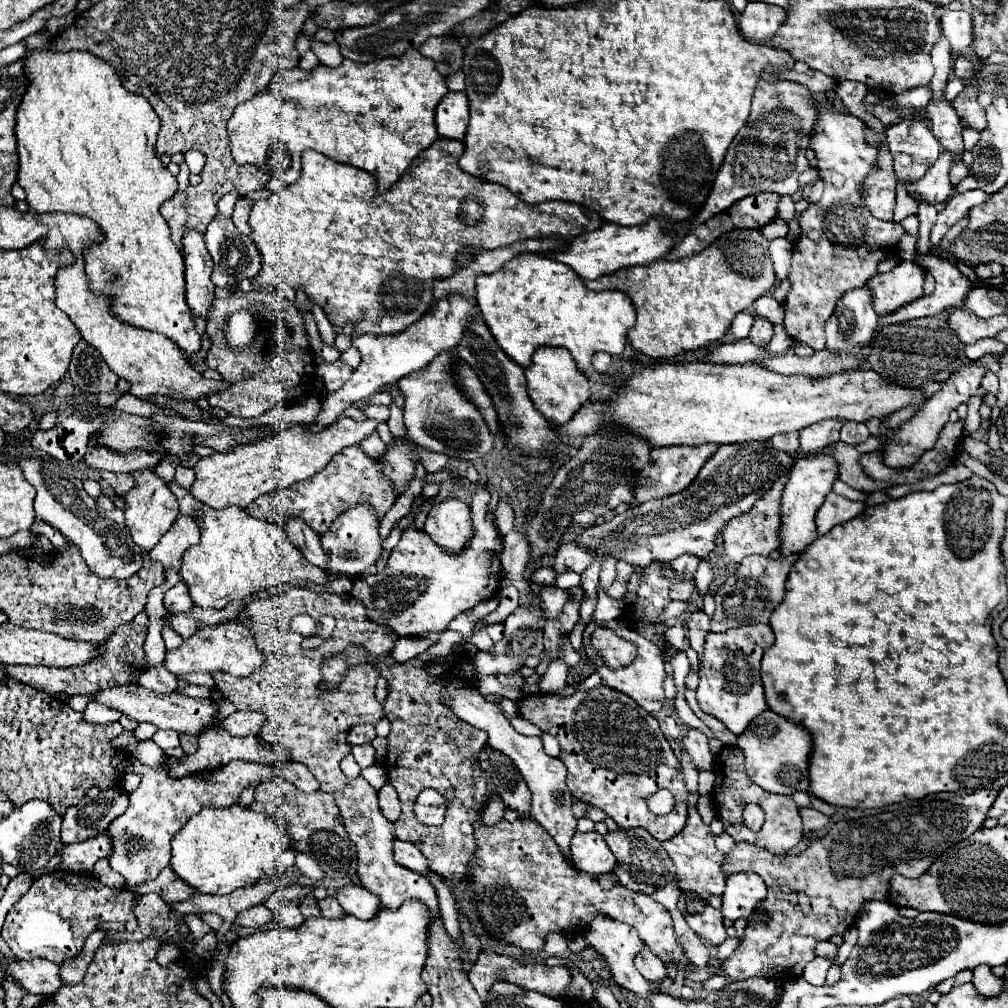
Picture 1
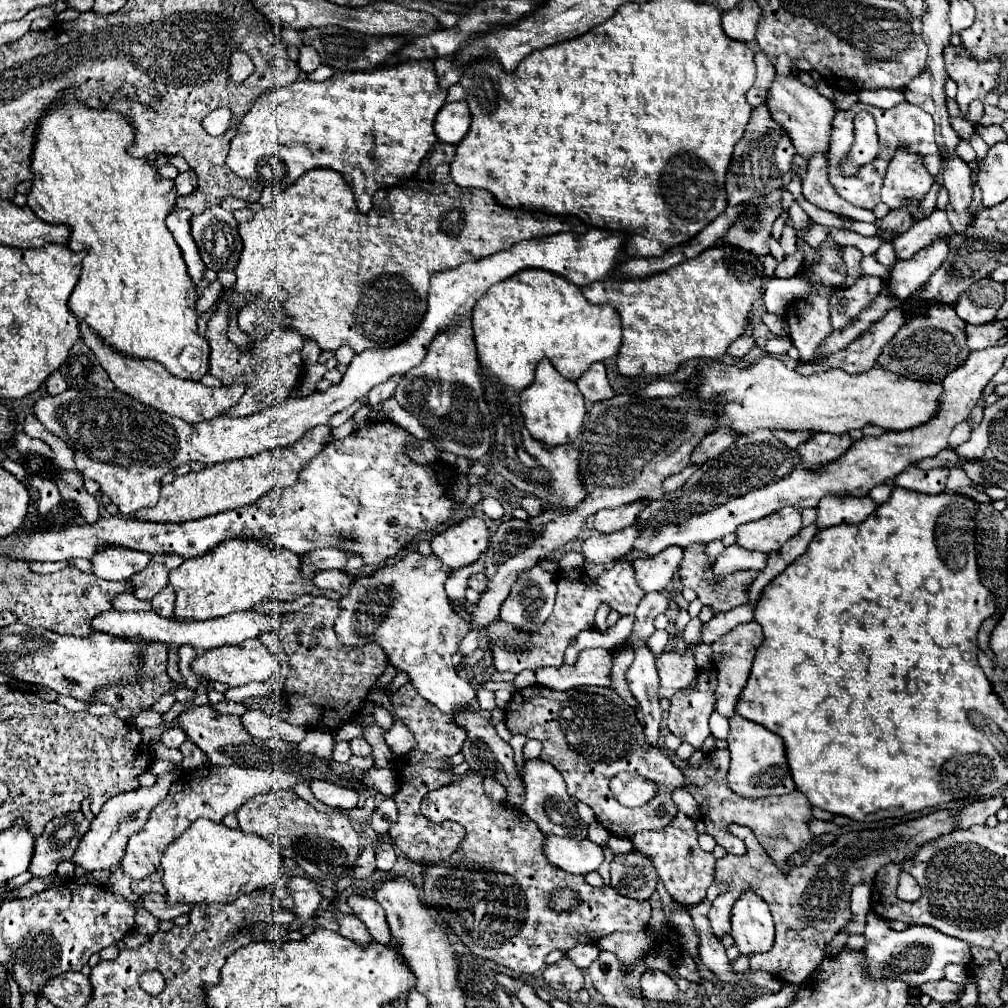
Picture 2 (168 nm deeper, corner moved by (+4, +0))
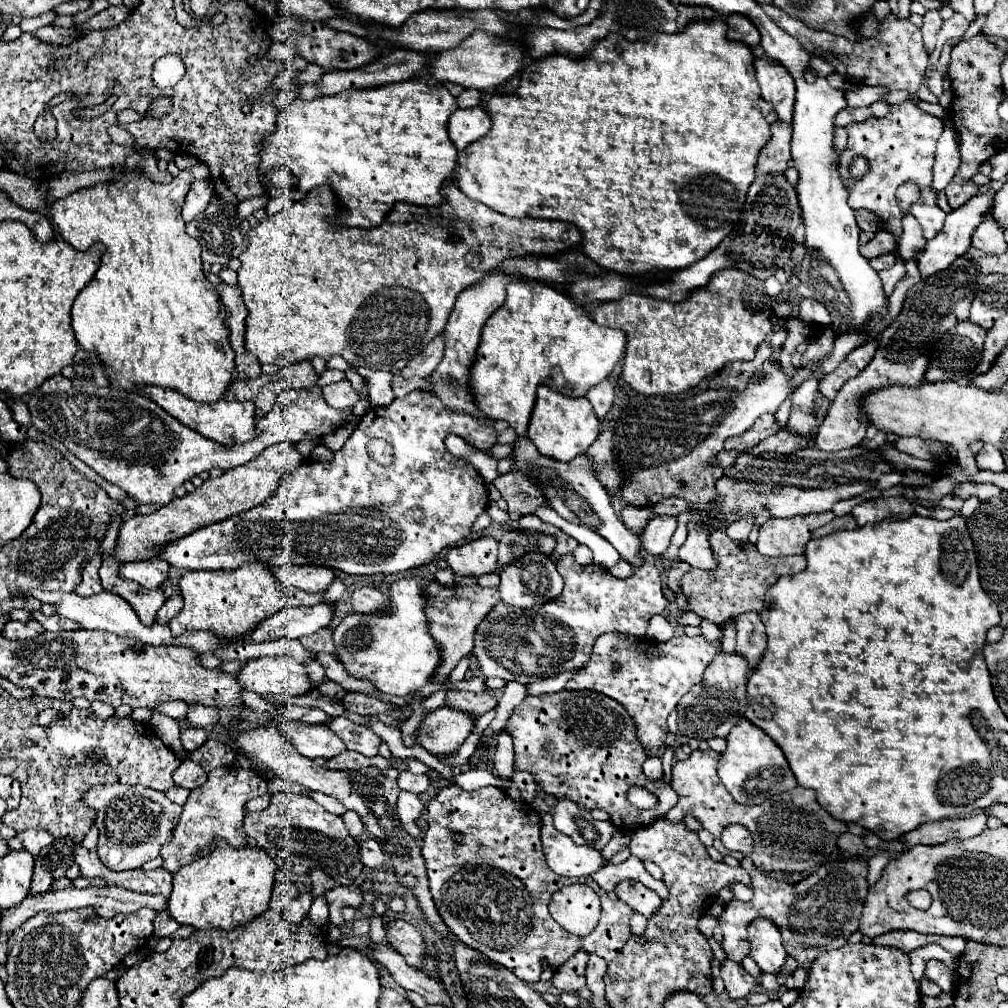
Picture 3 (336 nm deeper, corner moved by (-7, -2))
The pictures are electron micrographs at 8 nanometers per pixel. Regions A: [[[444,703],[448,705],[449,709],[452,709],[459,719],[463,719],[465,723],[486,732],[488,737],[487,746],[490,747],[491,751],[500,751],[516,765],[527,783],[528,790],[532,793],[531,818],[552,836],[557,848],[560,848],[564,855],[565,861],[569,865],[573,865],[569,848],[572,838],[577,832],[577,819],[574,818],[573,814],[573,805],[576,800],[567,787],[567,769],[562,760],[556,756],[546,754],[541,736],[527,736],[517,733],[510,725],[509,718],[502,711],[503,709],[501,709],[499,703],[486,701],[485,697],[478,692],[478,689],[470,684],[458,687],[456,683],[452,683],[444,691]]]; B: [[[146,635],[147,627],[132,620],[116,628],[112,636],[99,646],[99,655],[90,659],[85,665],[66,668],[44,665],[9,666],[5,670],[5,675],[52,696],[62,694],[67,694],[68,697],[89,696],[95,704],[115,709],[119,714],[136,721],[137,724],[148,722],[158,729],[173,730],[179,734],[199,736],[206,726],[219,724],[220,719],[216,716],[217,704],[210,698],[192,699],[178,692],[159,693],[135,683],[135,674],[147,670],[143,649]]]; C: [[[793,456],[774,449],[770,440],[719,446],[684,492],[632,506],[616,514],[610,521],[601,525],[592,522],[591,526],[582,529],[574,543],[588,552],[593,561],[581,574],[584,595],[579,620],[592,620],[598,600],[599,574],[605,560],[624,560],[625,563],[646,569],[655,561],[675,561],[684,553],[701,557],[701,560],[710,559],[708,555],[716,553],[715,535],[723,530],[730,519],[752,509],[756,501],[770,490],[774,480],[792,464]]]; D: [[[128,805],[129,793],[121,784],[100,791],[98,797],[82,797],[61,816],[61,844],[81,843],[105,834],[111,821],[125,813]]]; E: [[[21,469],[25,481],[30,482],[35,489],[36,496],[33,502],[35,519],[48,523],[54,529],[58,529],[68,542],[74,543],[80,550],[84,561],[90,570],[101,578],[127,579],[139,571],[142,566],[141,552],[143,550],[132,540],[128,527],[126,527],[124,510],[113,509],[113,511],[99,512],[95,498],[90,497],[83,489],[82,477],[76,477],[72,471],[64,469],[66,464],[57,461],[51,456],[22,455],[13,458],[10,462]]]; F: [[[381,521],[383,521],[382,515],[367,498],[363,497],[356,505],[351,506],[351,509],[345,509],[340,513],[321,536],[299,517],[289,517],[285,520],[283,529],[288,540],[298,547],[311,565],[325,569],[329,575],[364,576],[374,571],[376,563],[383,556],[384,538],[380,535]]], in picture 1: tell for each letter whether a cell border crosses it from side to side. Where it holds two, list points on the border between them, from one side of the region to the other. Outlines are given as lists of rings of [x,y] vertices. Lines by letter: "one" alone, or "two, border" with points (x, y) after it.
A: one
B: two, border (134, 683), (100, 688), (90, 697)
C: one
D: one
E: one
F: two, border (321, 536), (319, 538), (320, 544), (327, 556), (325, 570)

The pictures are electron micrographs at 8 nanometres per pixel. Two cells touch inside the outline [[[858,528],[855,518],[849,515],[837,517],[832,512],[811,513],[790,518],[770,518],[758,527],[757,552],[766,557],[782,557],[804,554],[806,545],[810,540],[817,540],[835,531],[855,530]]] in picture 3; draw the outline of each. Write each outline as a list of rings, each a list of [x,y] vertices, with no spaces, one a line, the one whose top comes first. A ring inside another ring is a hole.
[[[811,513],[790,518],[770,518],[758,527],[757,552],[766,557],[804,554],[812,534],[836,517],[834,513]]]
[[[851,514],[843,515],[842,517],[836,516],[832,519],[832,521],[827,523],[827,525],[823,525],[823,527],[819,527],[816,531],[814,531],[811,540],[821,539],[826,537],[826,535],[835,533],[835,531],[855,530],[856,528],[858,528],[857,522]]]

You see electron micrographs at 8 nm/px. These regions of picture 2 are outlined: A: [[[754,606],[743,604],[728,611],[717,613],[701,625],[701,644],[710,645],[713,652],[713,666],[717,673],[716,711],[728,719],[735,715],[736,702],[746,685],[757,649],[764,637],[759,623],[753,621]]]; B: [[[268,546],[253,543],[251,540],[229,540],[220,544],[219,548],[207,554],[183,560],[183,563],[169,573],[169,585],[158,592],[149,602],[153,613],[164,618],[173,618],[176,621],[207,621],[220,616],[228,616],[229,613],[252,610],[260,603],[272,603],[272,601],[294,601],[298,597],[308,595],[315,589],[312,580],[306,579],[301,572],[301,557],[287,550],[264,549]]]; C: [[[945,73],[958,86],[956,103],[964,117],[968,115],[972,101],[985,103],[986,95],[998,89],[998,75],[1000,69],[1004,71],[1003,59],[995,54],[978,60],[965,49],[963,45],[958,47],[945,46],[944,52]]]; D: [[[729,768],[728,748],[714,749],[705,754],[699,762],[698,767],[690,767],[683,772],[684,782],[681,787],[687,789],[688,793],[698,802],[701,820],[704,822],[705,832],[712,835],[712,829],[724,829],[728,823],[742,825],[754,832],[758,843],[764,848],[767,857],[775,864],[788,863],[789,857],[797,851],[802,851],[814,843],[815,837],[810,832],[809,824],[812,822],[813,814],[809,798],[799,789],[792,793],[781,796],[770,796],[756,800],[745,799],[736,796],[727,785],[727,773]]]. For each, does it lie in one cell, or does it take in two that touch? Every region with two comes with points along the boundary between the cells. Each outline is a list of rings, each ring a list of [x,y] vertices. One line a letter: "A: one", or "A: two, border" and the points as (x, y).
A: two, border (752, 620), (738, 624), (710, 645)
B: two, border (169, 583), (174, 592), (172, 616)
C: one
D: one

